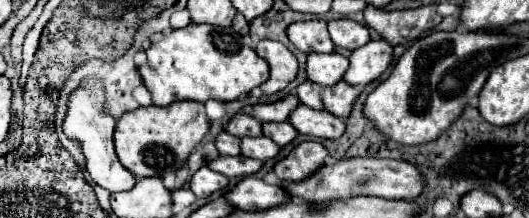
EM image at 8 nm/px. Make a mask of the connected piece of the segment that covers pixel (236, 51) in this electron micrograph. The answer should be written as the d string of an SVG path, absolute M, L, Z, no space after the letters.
M189 24L185 28L171 30L169 34L163 34L159 42L153 42L145 50L145 54L147 62L139 66L139 74L143 78L143 84L151 92L155 106L167 106L177 100L197 100L197 102L237 100L241 94L249 94L251 88L263 84L269 76L269 64L243 42L243 36L239 36L233 28L223 28L223 26Z

